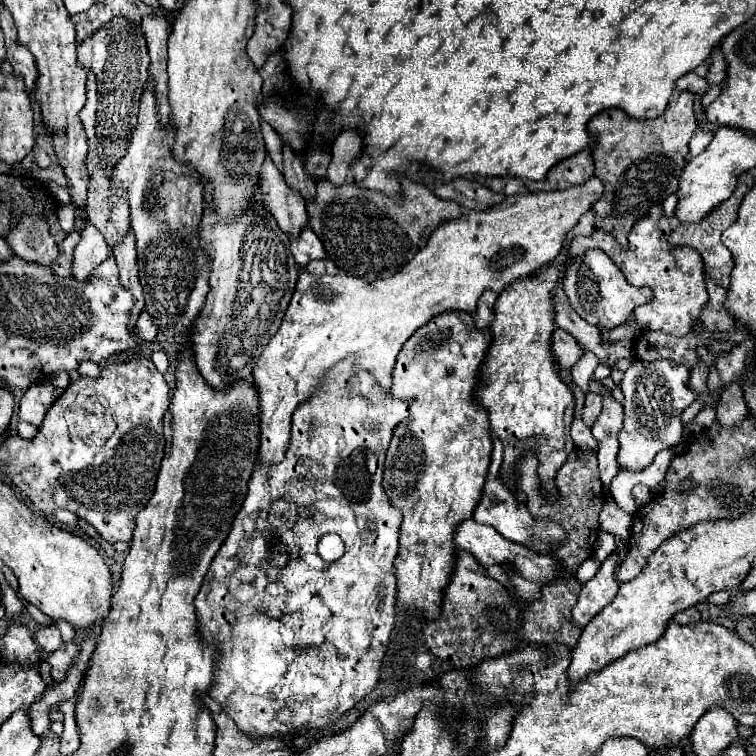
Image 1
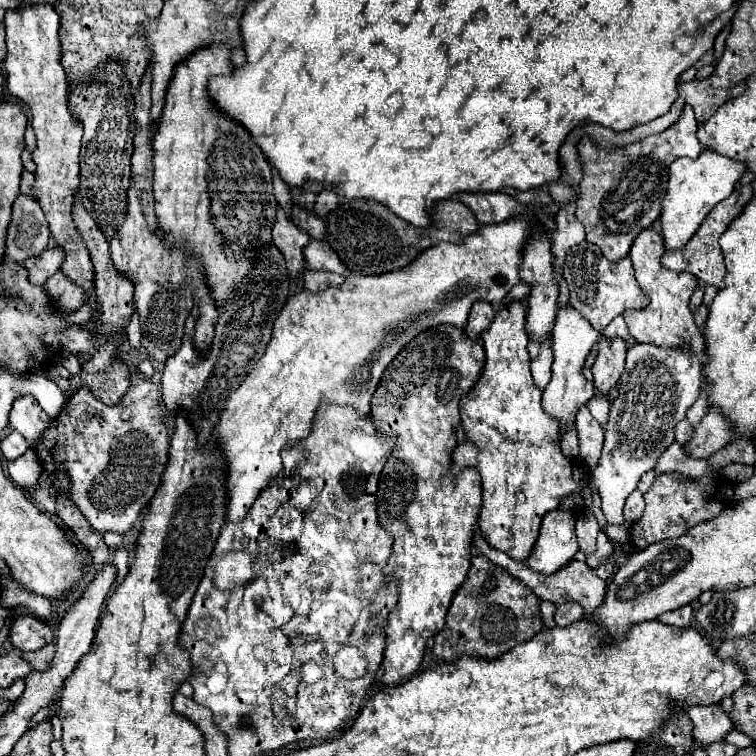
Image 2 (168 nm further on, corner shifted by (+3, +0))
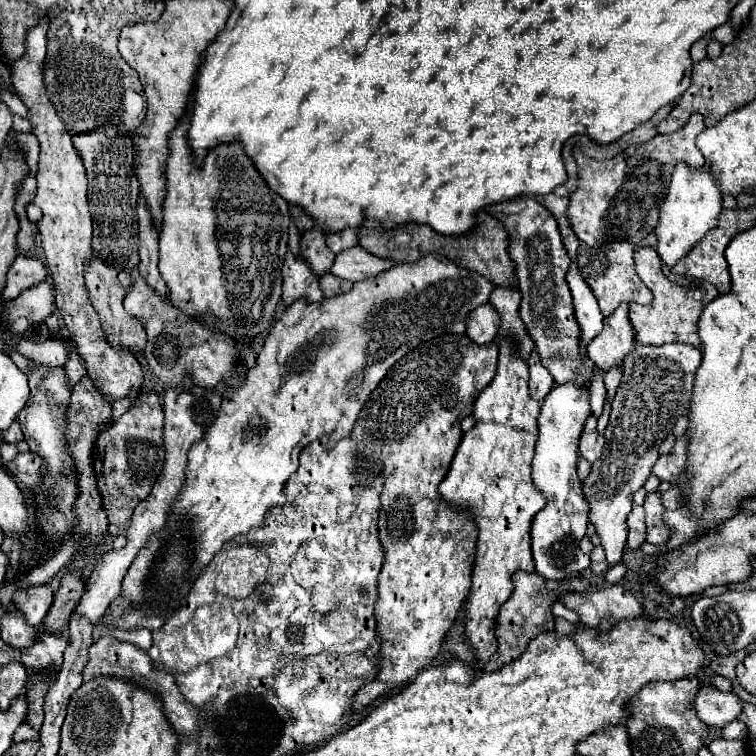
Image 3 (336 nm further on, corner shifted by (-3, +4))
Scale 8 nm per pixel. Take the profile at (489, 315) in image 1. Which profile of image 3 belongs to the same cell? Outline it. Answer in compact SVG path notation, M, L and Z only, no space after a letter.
M481 304L471 314L467 314L465 326L465 334L475 344L491 344L499 330L499 314L491 304Z

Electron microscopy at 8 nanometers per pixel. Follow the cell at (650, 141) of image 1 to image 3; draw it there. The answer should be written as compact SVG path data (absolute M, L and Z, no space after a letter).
M695 112L681 130L673 134L659 134L649 142L629 146L623 154L607 162L593 160L579 148L573 148L579 184L569 194L567 218L575 236L587 246L619 240L627 240L639 246L641 240L647 238L657 226L659 206L665 200L675 164L685 162L695 170L705 164L703 154L695 146L695 138L703 128L703 116Z

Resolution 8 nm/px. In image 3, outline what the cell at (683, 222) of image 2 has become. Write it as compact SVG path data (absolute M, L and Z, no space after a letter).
M677 164L671 186L667 192L667 198L659 210L659 224L655 228L657 234L657 246L659 258L673 266L677 260L681 260L695 244L701 242L701 238L715 228L715 222L721 214L721 190L711 174L711 168L703 166L701 170L687 170L685 164Z

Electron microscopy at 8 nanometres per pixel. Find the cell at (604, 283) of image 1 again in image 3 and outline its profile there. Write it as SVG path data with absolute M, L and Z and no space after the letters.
M613 242L613 244L601 244L593 248L581 248L577 252L575 262L581 268L583 278L591 286L599 308L605 316L609 316L621 302L637 302L637 304L649 304L653 300L651 290L641 282L641 278L635 274L633 266L633 252L635 246L631 242Z

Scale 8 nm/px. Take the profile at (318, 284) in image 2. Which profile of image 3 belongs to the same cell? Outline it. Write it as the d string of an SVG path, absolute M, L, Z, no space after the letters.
M323 274L319 278L319 284L321 284L321 290L327 298L333 298L337 294L343 294L343 292L349 291L353 284L349 281L333 276L333 274Z

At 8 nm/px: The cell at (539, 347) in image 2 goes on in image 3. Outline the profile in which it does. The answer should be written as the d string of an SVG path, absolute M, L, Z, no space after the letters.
M531 352L531 356L527 358L527 366L529 366L529 394L531 398L535 398L537 402L543 402L543 398L549 394L549 390L553 388L553 378L551 374L543 368L537 352Z

